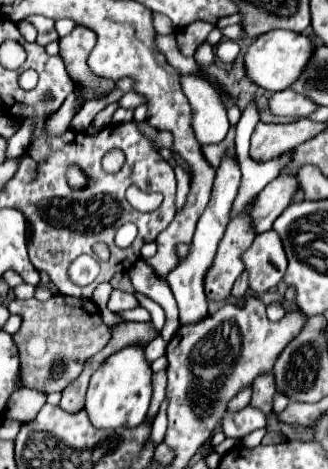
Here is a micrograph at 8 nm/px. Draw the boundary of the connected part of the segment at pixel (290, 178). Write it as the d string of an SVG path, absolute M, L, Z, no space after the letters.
M280 173L272 183L268 183L252 203L254 229L264 233L272 229L274 219L292 203L298 191L298 177L294 173Z

